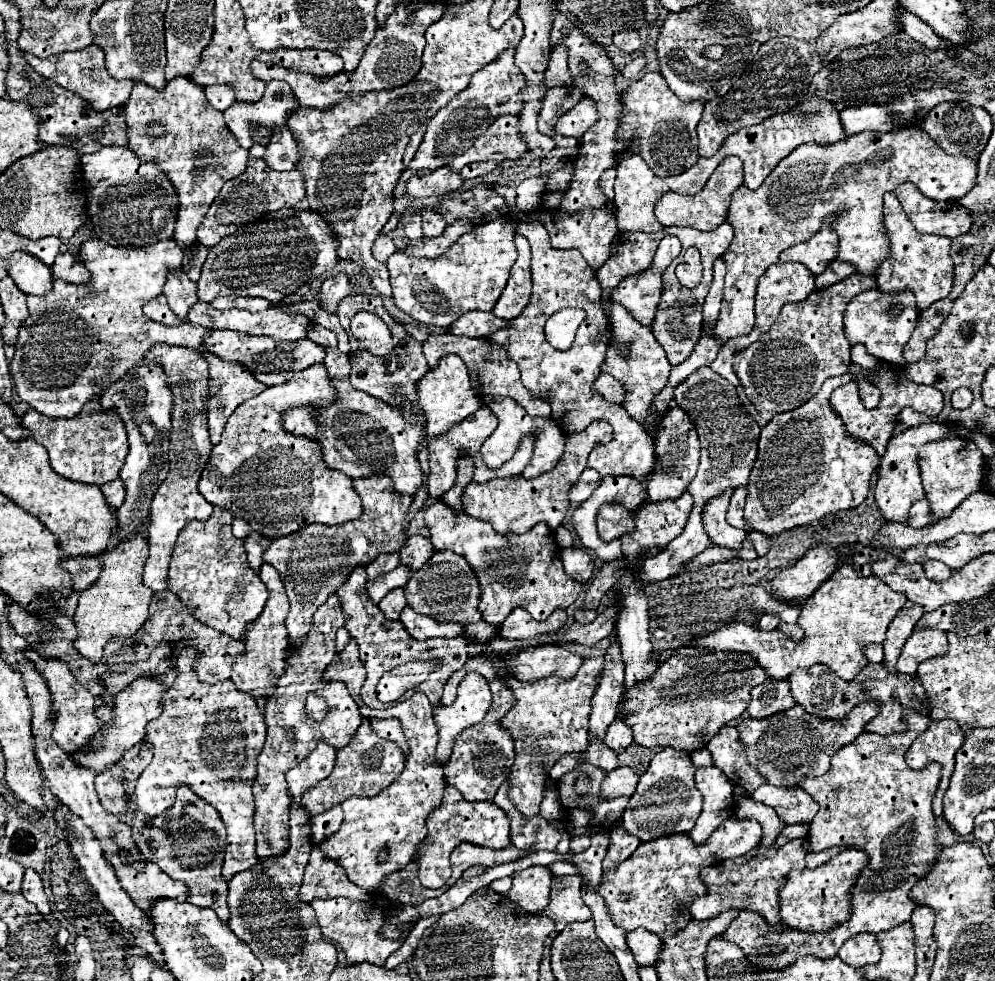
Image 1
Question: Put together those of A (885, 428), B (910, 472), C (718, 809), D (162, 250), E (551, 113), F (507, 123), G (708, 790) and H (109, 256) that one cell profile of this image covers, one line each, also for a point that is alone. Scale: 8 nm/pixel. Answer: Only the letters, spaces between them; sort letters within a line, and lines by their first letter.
A
B
C G
D H
E
F

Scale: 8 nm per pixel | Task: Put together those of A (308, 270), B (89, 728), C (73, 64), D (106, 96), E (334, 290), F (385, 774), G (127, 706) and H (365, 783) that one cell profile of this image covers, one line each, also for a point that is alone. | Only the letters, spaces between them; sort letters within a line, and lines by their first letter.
A
B
C D
E
F H
G

